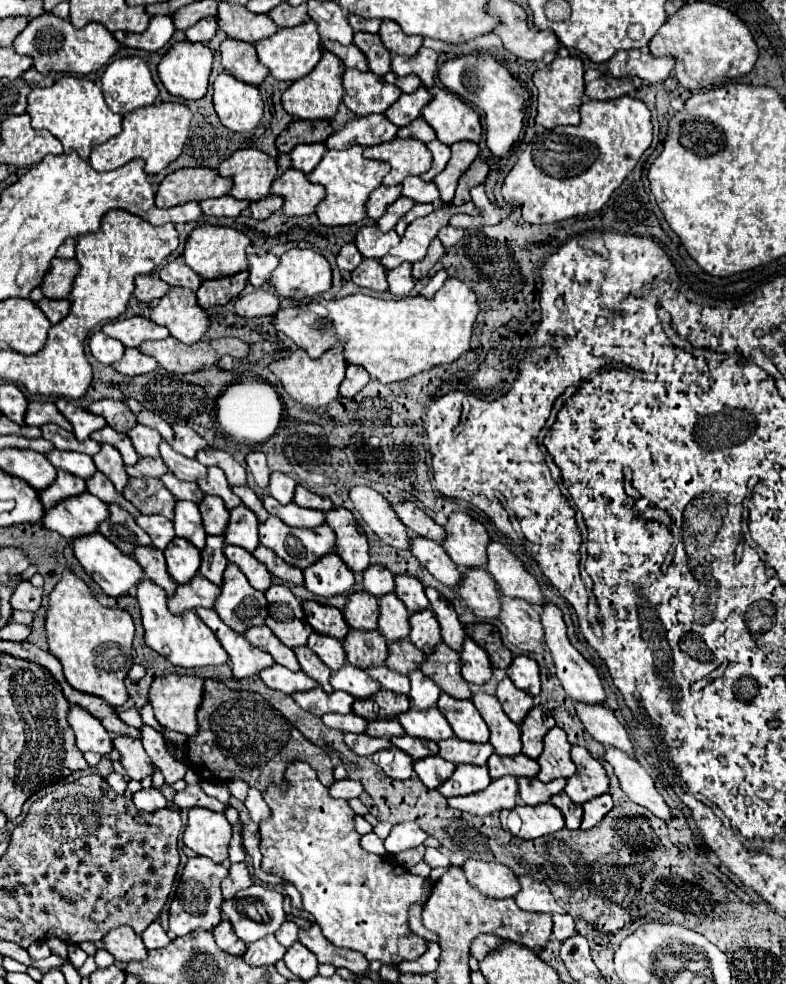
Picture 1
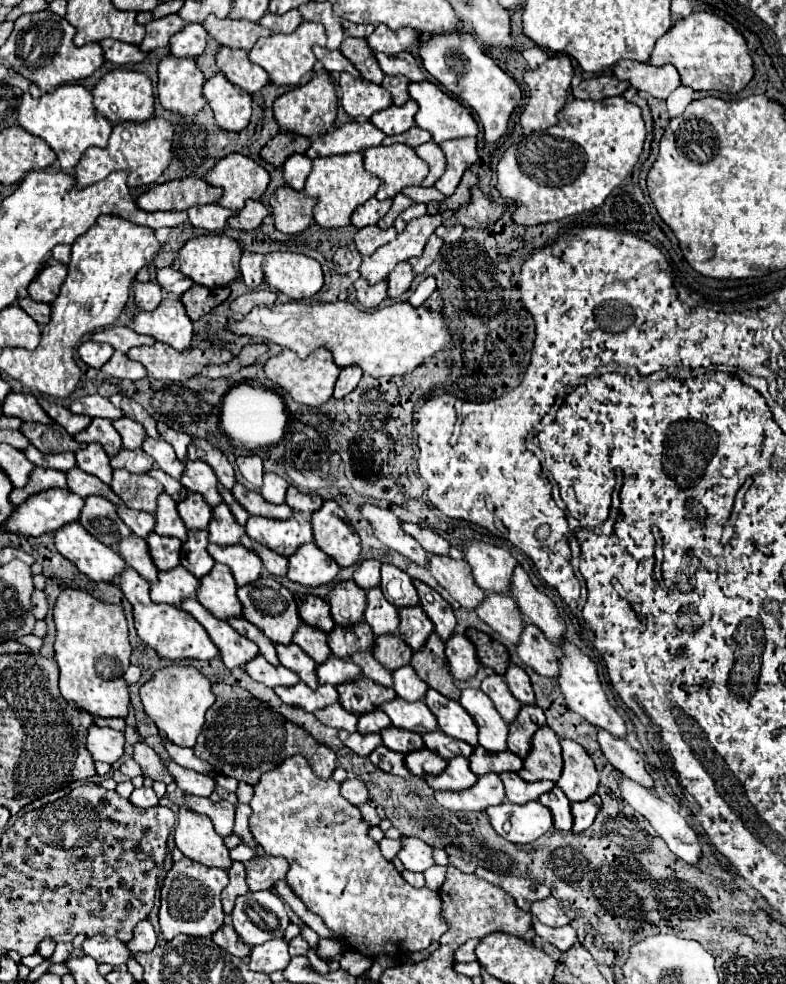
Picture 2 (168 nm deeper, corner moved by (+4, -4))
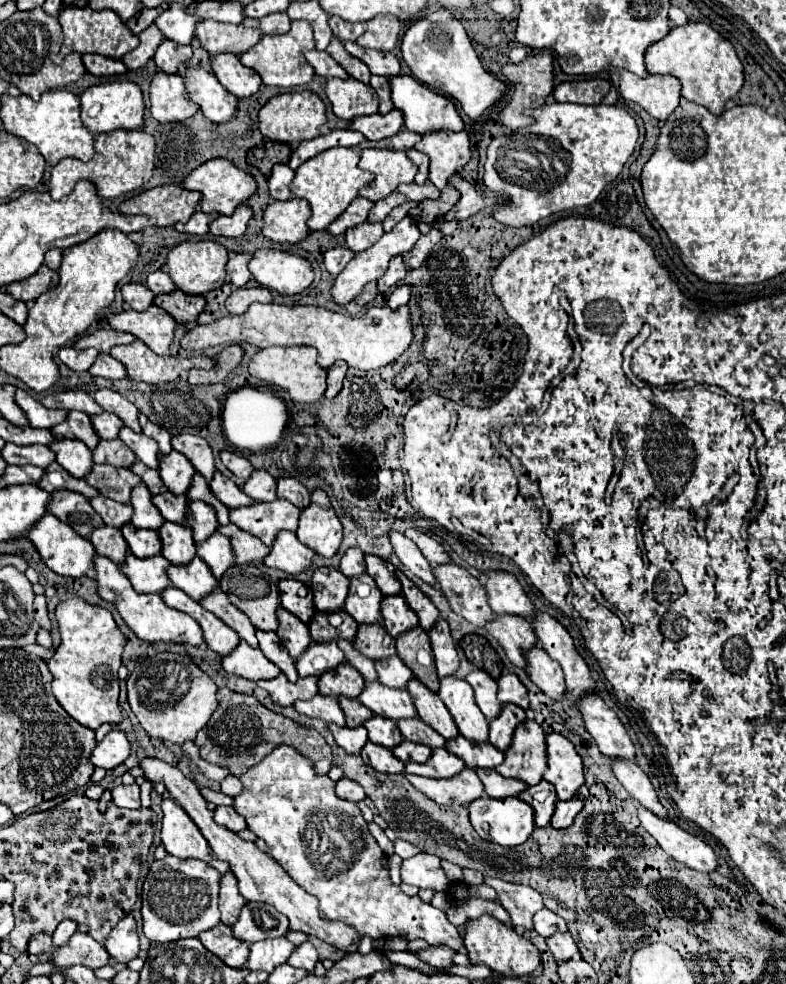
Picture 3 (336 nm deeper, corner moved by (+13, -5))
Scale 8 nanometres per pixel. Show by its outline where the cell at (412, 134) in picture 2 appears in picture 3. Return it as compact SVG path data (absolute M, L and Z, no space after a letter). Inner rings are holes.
M402 129L402 131L398 131L394 137L390 137L388 141L380 141L380 143L366 141L364 145L366 145L366 147L386 147L386 145L388 145L390 149L408 151L408 149L412 149L420 139L422 139L420 133L412 133L412 131L408 131L408 129Z

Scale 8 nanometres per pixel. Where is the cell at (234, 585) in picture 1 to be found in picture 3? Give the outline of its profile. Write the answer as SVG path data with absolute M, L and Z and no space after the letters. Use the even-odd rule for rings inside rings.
M194 557L186 567L170 567L170 581L194 601L202 601L220 587L218 579L200 557Z

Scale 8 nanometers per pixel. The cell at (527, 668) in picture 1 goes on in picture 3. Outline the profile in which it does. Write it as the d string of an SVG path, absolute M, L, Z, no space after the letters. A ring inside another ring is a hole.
M506 673L498 679L498 699L500 703L516 703L518 707L528 709L528 691L514 673Z

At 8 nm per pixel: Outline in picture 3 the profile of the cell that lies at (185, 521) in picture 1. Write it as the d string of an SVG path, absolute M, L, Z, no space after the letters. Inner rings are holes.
M144 483L134 487L132 507L134 507L134 515L132 515L130 523L138 529L158 531L158 527L162 527L162 523L166 523L166 519L160 515L160 511L152 503L152 493L148 491L148 487Z

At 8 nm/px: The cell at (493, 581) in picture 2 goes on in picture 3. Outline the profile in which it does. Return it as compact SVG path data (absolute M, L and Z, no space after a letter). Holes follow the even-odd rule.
M500 569L486 571L486 595L494 613L514 613L530 619L534 613L532 601L526 597L518 579Z

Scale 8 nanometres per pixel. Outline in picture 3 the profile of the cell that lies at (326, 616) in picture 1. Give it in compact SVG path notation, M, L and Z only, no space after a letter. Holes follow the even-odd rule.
M284 579L280 581L280 599L282 599L282 607L290 613L294 613L298 619L302 619L304 623L310 623L316 609L314 609L314 601L312 601L312 591L308 585L294 581L294 579Z

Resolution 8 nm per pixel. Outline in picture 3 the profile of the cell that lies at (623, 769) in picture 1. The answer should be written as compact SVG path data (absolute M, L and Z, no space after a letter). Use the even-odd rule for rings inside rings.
M638 805L638 819L642 827L658 841L658 845L678 863L694 871L716 869L716 855L712 847L708 847L700 837L690 835L670 819L660 819L658 815L652 815L652 811L642 805Z

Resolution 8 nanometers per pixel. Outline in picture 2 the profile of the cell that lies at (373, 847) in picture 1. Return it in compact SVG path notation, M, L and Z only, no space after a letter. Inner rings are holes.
M383 838L381 840L381 852L383 852L383 856L385 858L389 858L389 860L393 860L395 856L397 856L397 852L401 850L401 840L389 840L389 838Z

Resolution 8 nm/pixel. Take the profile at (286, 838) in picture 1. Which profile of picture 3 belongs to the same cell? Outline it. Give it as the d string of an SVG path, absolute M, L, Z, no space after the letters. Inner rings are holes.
M278 745L258 765L250 767L240 777L240 781L244 789L238 797L234 797L234 809L246 819L248 829L256 837L266 841L270 855L284 867L284 871L302 889L306 889L320 901L322 919L342 921L354 927L360 937L404 937L408 941L424 939L428 945L444 943L456 951L464 951L462 937L458 935L458 929L448 921L444 911L432 907L432 903L424 903L420 897L410 897L402 893L400 887L390 881L388 857L370 835L360 809L356 807L356 803L338 799L334 793L334 781L330 777L318 775L312 761L308 761L304 755L288 745Z

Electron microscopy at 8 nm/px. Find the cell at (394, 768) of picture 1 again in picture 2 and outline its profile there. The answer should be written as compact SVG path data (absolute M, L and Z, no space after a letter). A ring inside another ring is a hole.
M383 744L377 746L373 752L371 752L371 762L381 768L383 772L389 772L389 774L395 774L395 776L401 776L401 778L411 778L413 774L407 770L405 766L405 756L403 754L397 754L389 748L385 748Z

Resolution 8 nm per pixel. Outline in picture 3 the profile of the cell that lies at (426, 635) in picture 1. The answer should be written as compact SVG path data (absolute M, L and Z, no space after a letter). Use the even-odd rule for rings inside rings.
M402 595L384 597L382 599L382 617L386 631L396 639L400 633L410 631L412 627L418 627L418 617L408 607L406 599Z

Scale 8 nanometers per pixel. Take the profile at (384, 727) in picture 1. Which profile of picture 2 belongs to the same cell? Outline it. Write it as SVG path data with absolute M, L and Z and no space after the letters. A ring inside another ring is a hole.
M377 708L373 712L359 716L359 728L357 730L361 734L371 734L371 732L381 732L383 728L389 728L389 726L391 726L391 720L387 718L387 714L383 714L381 708Z

